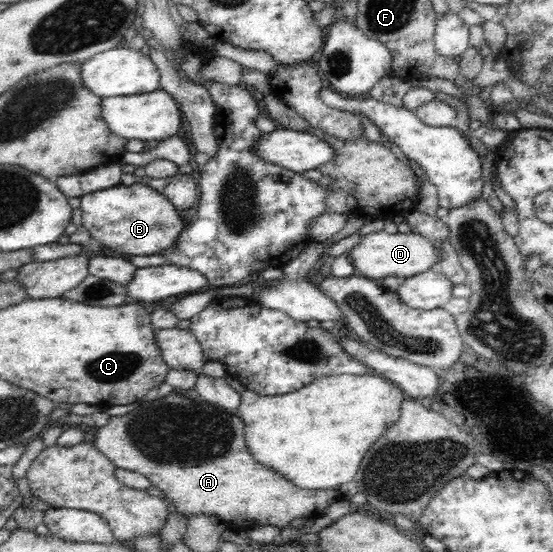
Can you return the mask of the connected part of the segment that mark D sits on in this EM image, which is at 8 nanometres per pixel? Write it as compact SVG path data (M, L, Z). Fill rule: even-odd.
M383 230L372 231L363 236L361 243L348 252L355 268L354 274L370 280L388 278L388 276L408 277L434 269L443 260L442 250L433 241L414 233L389 234Z

